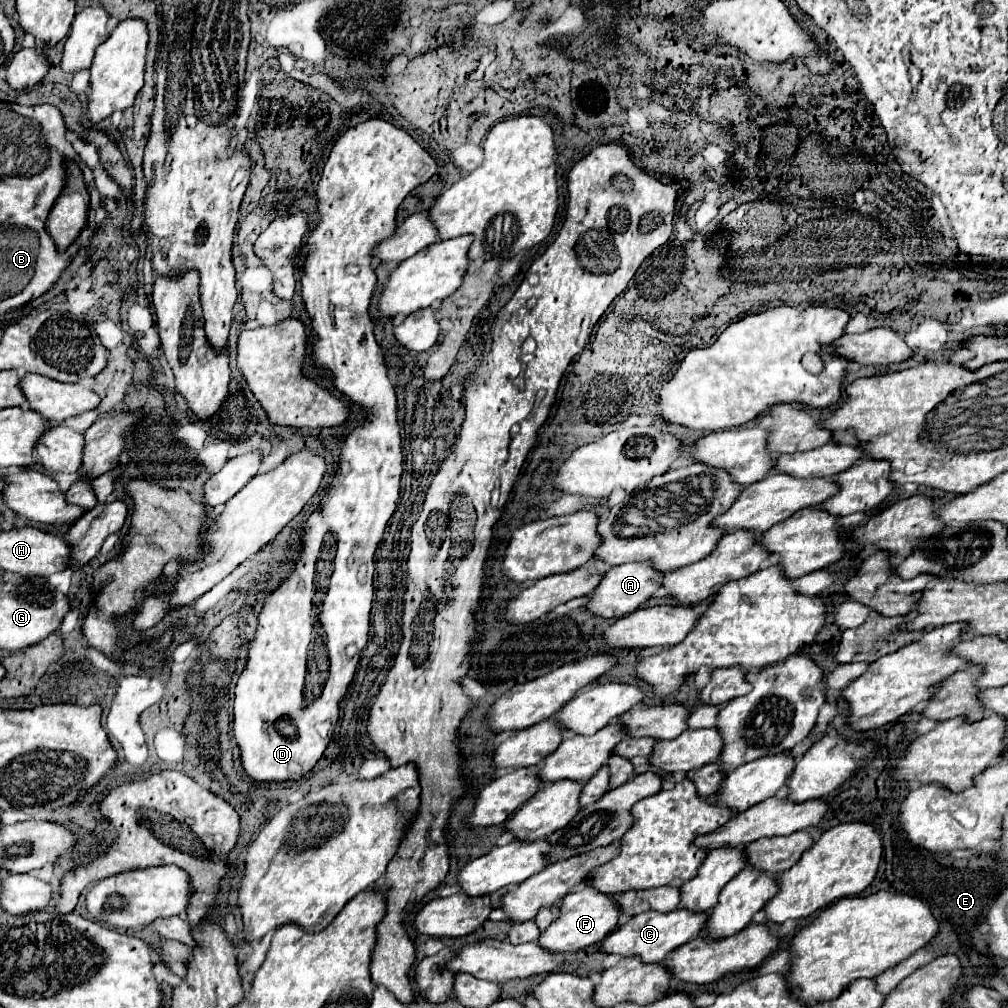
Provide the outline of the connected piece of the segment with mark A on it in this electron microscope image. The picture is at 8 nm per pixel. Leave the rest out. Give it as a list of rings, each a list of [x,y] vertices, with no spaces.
[[[625,563],[619,567],[611,567],[603,573],[603,581],[599,587],[591,593],[591,599],[587,603],[589,611],[601,617],[623,617],[633,611],[637,611],[641,605],[645,605],[647,599],[663,585],[663,575],[661,571],[655,571],[651,563]]]

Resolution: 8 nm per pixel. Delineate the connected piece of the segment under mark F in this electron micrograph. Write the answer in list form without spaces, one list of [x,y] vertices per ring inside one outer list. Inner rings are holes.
[[[585,885],[579,891],[569,893],[563,899],[559,919],[541,933],[539,945],[543,949],[561,951],[561,953],[579,951],[579,949],[585,949],[589,945],[597,945],[603,941],[603,937],[607,937],[613,929],[619,927],[621,913],[623,911],[619,907],[617,895],[607,895],[607,893],[601,893],[599,889],[595,889],[593,885]]]

